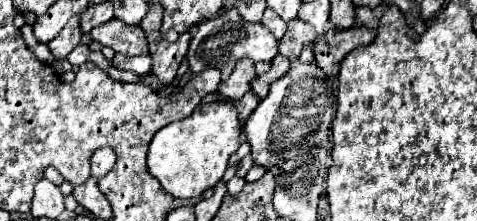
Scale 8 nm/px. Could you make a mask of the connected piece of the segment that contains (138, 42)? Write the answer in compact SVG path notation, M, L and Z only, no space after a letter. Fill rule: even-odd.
M117 18L109 20L107 24L101 24L89 32L89 36L103 46L113 48L117 54L135 56L149 52L149 42L141 26L129 26Z

